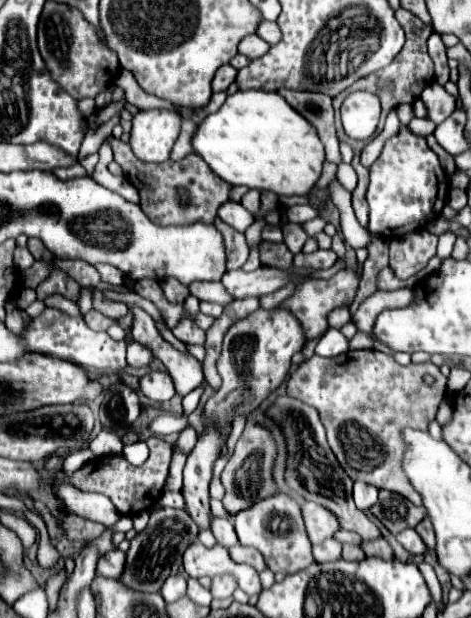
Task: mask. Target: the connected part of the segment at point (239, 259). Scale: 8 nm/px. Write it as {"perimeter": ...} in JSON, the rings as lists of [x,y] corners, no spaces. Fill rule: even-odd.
{"perimeter":[[[220,219],[216,221],[216,229],[224,237],[224,245],[226,245],[226,267],[228,269],[240,269],[246,263],[246,259],[248,259],[248,245],[246,245],[244,233],[232,229],[230,225],[226,225]]]}

